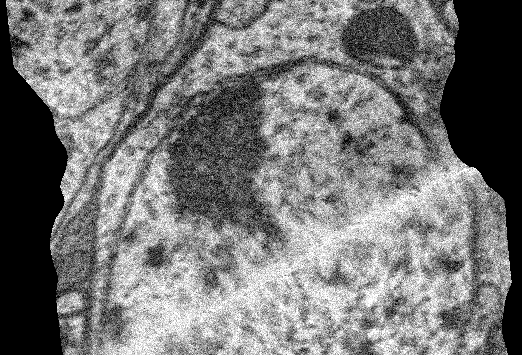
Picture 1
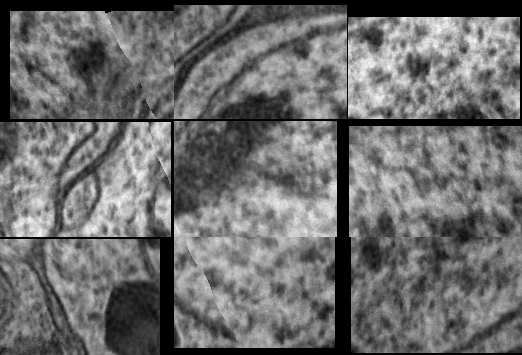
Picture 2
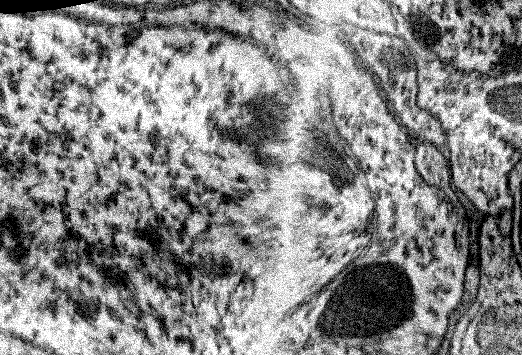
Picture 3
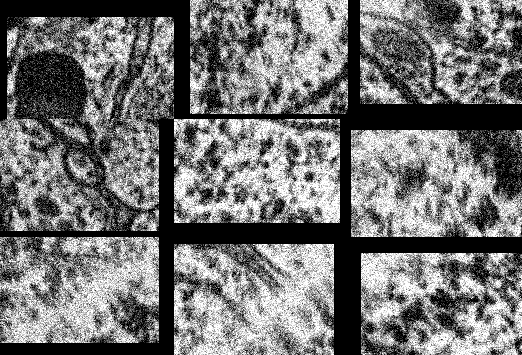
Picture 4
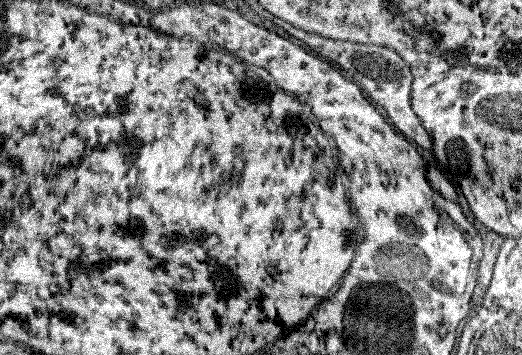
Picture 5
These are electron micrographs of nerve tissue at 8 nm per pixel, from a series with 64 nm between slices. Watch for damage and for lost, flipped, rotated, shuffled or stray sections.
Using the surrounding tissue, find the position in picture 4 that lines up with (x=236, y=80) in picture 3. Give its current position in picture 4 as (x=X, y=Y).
(x=206, y=320)

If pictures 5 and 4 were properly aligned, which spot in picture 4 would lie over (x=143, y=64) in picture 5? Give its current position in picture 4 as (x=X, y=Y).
(x=309, y=166)

